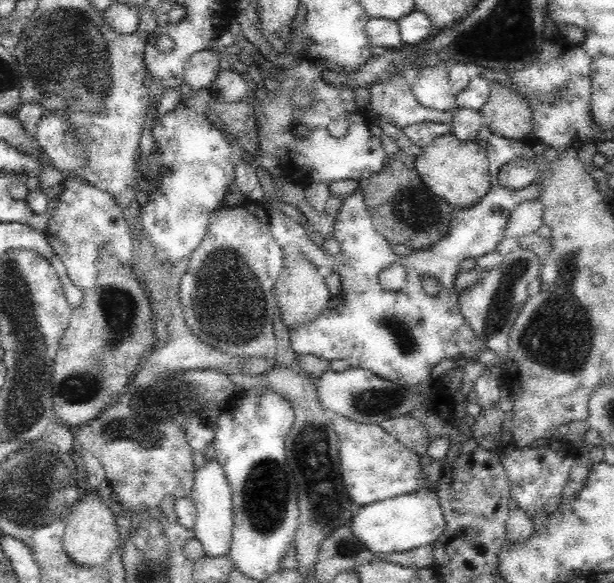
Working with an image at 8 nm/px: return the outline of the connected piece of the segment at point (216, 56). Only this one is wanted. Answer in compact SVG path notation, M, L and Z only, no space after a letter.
M214 46L196 52L188 58L184 66L184 82L192 89L209 87L220 71L219 62L223 57L222 50L221 47Z

